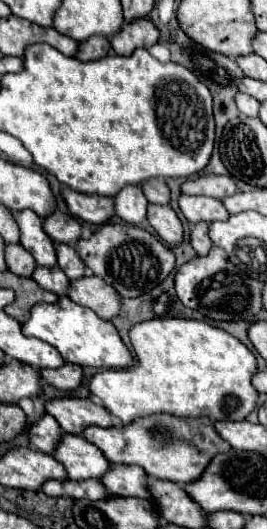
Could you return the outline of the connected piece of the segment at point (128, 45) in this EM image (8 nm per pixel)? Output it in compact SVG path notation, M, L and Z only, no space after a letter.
M141 19L135 21L133 25L125 25L125 29L117 33L117 37L111 37L111 45L117 55L129 57L139 47L149 49L151 45L155 45L159 37L161 37L159 29L149 19Z

